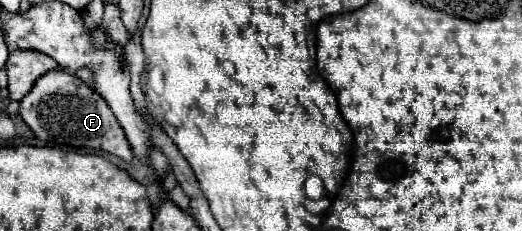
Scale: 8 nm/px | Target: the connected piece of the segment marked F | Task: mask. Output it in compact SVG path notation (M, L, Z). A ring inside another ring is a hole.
M56 68L52 72L42 74L30 94L20 100L18 114L42 142L104 150L126 162L134 158L128 138L120 122L114 118L114 112L110 110L108 102L76 74L70 74L64 68Z

